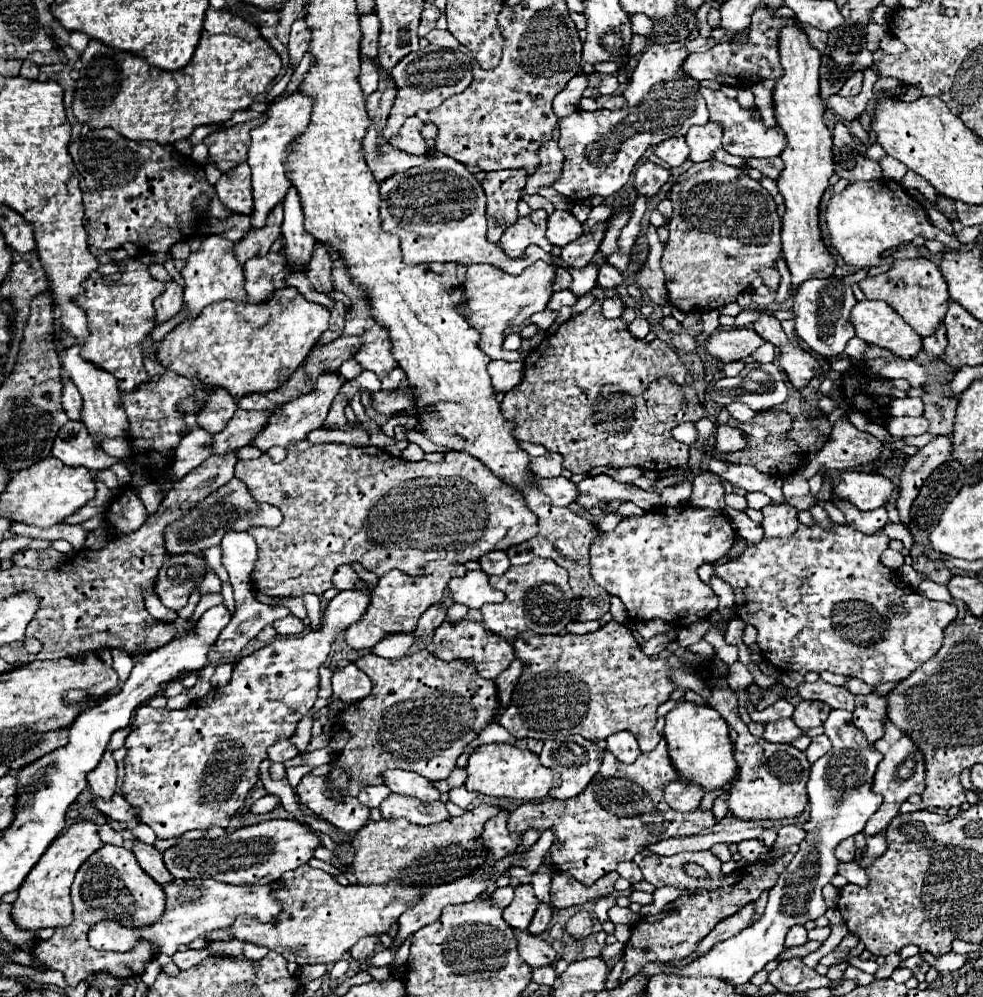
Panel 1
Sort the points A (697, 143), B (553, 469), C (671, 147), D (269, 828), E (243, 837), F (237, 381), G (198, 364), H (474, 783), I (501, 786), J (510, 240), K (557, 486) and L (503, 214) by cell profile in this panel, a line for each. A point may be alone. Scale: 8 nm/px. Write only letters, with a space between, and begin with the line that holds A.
A
B
C
D E
F G
H I
J
K
L

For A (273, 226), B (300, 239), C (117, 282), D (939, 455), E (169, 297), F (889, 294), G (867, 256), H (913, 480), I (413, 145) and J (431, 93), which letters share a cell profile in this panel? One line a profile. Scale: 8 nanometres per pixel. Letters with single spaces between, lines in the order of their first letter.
A
B
C
D H
E
F
G
I
J

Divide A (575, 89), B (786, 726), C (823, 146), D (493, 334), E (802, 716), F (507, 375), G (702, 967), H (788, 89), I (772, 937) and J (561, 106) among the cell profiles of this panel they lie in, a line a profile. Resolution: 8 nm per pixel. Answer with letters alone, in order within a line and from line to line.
A J
B
C H
D
E
F
G I

